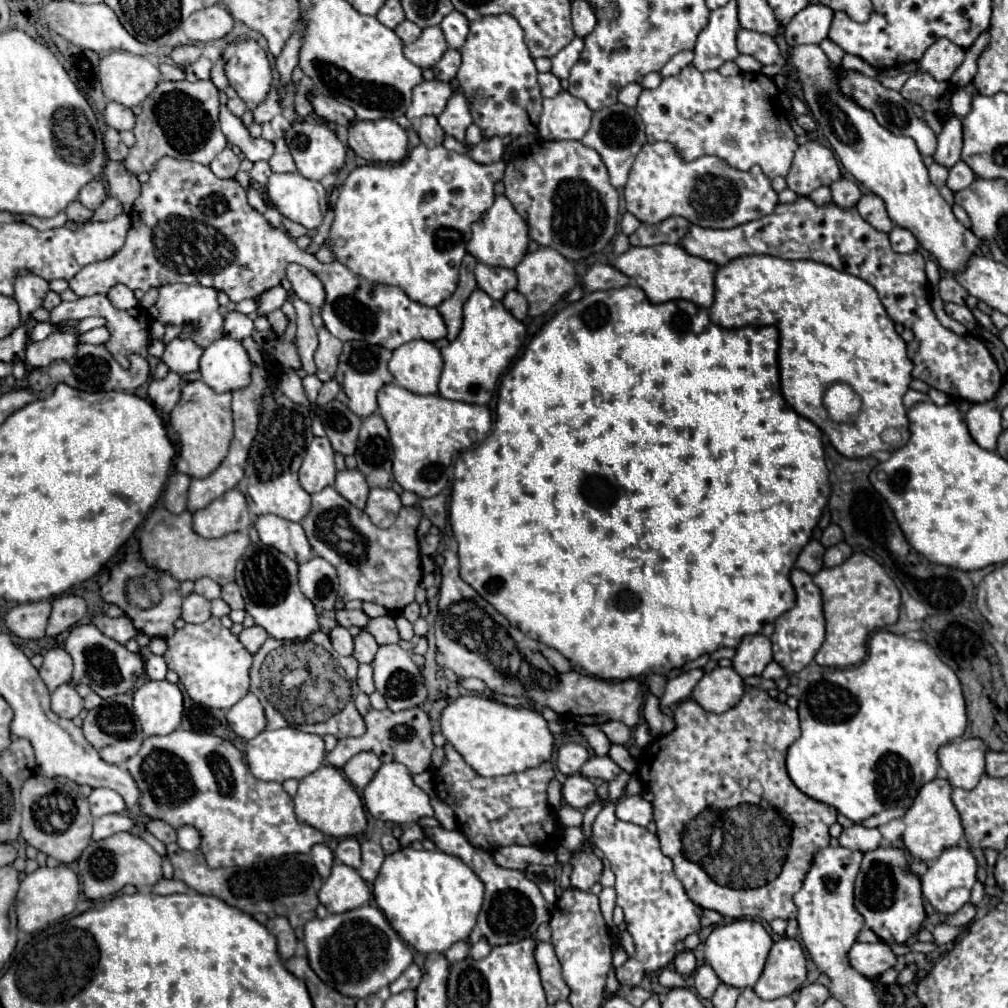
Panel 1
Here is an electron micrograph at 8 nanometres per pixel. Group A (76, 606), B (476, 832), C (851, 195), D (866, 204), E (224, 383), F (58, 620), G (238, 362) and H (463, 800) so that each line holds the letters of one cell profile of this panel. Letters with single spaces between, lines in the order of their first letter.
A F
B H
C
D
E G

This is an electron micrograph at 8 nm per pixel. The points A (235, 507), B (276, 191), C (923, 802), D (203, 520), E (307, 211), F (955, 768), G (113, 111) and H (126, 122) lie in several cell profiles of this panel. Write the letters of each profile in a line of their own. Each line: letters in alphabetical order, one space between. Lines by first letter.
A D
B E
C
F
G H

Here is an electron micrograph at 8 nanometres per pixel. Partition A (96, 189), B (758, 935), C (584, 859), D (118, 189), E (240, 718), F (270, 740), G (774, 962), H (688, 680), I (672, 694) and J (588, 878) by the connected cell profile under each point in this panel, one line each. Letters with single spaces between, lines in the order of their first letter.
A
B
C J
D
E
F
G
H I

